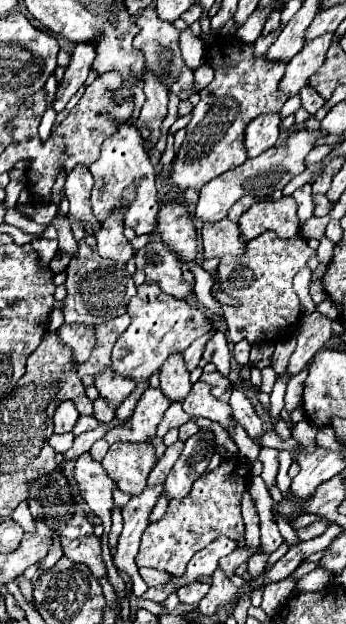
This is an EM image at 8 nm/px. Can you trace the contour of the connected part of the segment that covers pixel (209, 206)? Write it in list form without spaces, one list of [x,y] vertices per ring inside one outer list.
[[[301,129],[299,133],[293,133],[285,143],[279,143],[265,153],[261,153],[255,159],[247,159],[241,167],[231,169],[229,173],[223,173],[221,177],[209,181],[199,193],[199,203],[195,209],[195,219],[201,223],[217,223],[227,217],[229,207],[239,201],[243,195],[255,195],[255,197],[267,197],[273,191],[281,191],[293,177],[303,173],[305,167],[305,157],[307,153],[317,145],[317,139],[327,137],[329,133],[317,129],[317,131],[305,131]]]

